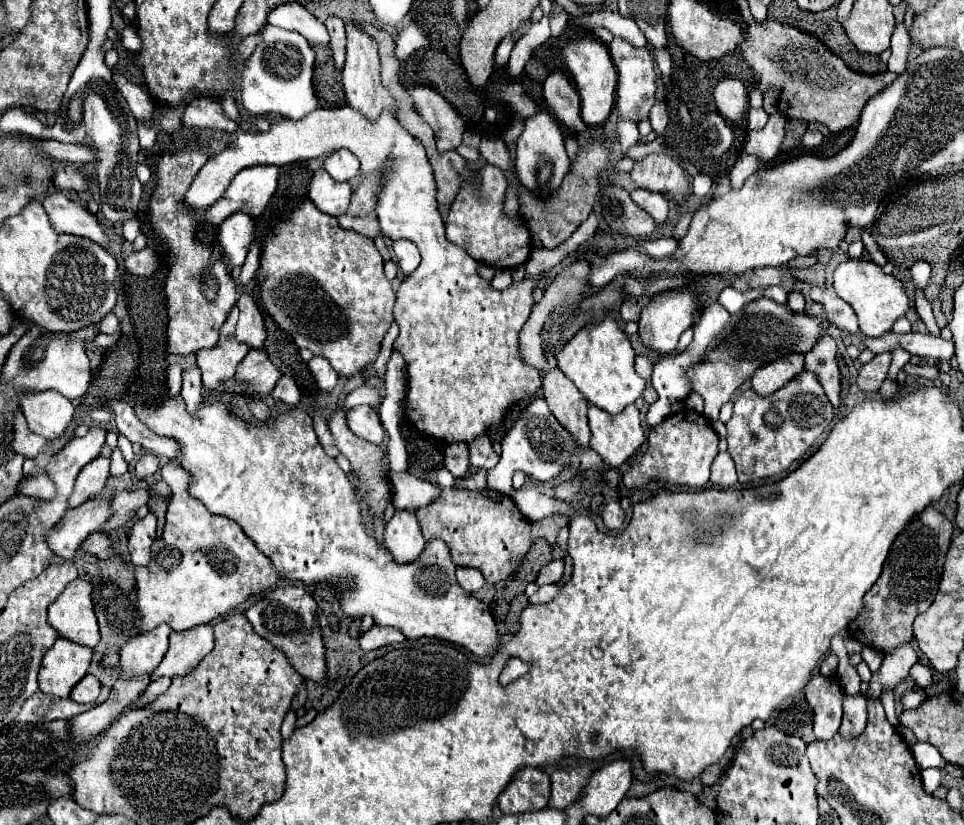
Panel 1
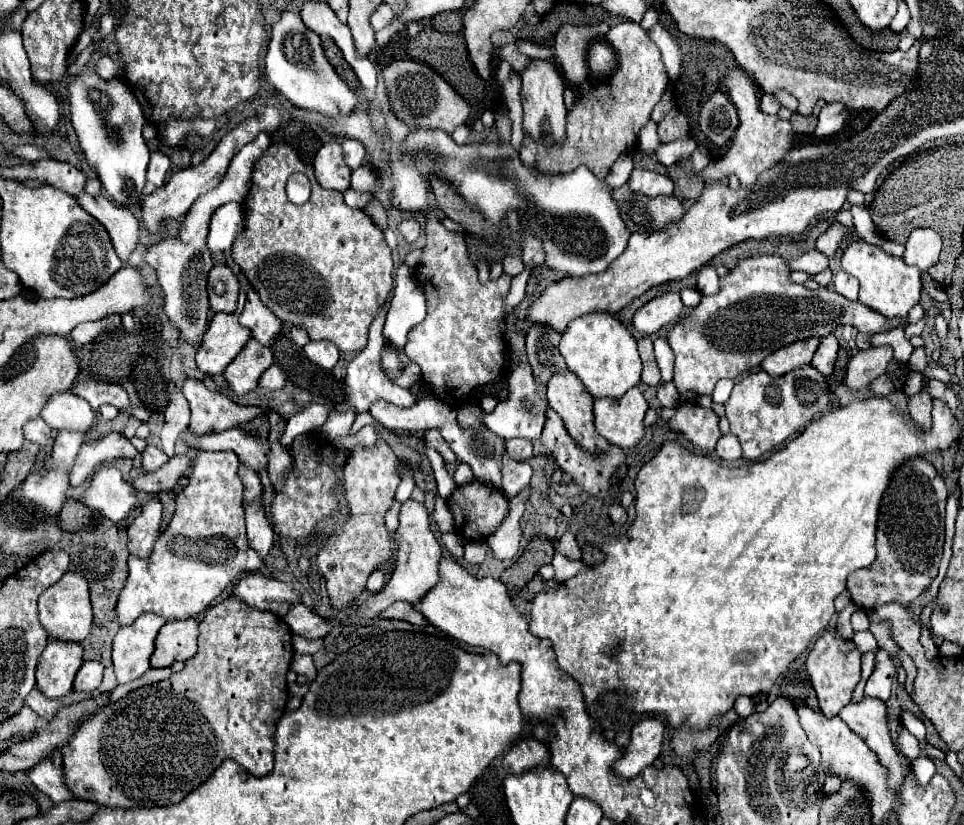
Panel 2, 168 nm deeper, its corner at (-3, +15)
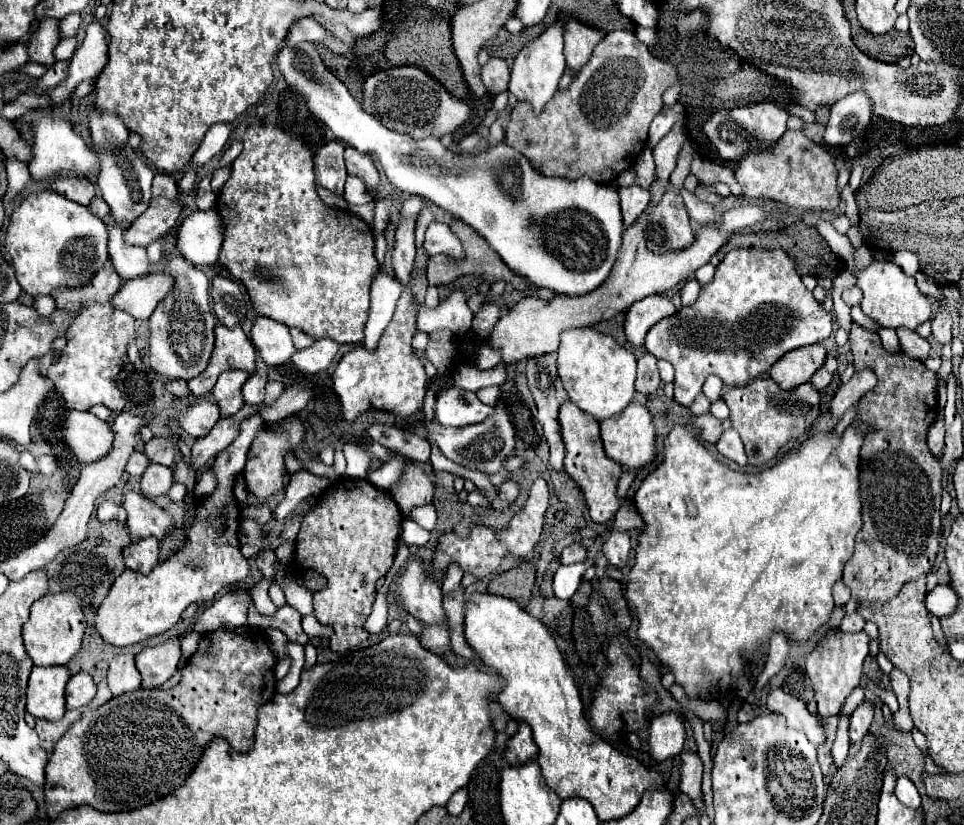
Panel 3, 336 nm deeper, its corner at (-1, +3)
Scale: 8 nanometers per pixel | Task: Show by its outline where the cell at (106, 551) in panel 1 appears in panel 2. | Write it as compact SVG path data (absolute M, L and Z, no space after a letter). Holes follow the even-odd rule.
M73 498L65 500L65 504L57 516L57 526L67 532L77 532L79 528L89 528L91 522L93 522L91 510Z

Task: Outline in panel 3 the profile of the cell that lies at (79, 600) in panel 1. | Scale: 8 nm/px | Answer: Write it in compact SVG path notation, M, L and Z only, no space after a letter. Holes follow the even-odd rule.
M57 592L45 594L31 606L29 622L23 626L23 642L29 650L35 666L57 666L67 664L79 650L85 636L85 616L81 608L81 600L75 592Z

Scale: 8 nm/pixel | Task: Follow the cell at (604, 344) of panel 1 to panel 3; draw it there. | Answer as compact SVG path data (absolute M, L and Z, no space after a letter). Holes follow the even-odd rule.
M575 328L561 334L561 346L557 350L557 370L569 398L587 414L597 420L611 418L627 408L635 394L637 362L633 352L617 344L615 338L605 336L593 328Z

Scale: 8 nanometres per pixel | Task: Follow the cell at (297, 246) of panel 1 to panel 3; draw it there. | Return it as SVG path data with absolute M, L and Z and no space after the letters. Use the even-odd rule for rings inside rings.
M249 126L243 136L243 152L231 168L231 180L227 180L217 198L217 212L227 224L219 264L245 284L259 314L289 328L299 328L313 340L331 338L337 344L359 346L369 314L371 284L381 270L381 264L373 256L373 232L369 224L321 202L313 182L311 150L277 126Z

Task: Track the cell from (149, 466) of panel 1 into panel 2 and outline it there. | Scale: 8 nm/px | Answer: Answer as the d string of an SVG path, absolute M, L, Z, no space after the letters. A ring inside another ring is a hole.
M147 446L141 452L141 456L143 456L143 470L145 472L157 472L169 460L169 456L157 446Z

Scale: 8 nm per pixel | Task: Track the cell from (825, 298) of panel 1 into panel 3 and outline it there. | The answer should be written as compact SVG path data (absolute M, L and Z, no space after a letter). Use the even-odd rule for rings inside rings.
M851 286L851 288L843 290L843 302L849 304L849 306L857 306L861 302L861 298L863 298L863 294L857 286Z

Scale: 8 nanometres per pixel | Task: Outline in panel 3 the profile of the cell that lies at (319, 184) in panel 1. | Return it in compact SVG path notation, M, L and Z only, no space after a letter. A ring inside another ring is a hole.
M329 142L315 154L315 184L335 194L343 194L347 170L343 162L345 146L341 142Z

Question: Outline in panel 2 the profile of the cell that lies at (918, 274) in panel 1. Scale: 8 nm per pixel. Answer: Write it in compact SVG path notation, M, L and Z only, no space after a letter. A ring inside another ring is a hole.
M923 228L919 232L911 232L905 244L903 260L911 266L917 266L921 272L925 272L931 268L931 264L937 262L939 252L941 252L939 234L931 228Z

